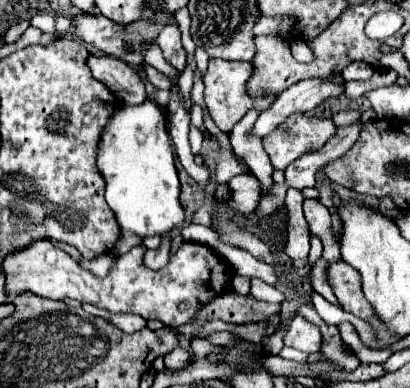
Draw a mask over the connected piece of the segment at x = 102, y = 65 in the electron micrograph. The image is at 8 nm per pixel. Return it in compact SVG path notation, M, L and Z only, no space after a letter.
M89 55L87 67L91 69L93 77L115 95L119 95L125 105L139 105L147 99L143 79L131 65L123 63L121 59L109 55Z

